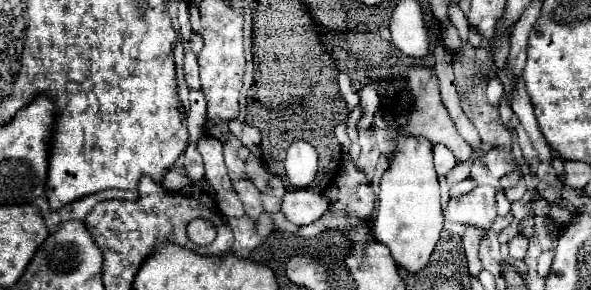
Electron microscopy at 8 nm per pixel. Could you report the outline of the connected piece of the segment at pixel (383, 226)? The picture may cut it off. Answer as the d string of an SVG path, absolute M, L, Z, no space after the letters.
M400 133L390 167L384 171L380 181L374 237L382 241L390 249L394 261L410 273L416 273L426 267L444 225L440 209L440 189L432 161L432 147L434 145L426 137L412 137Z

